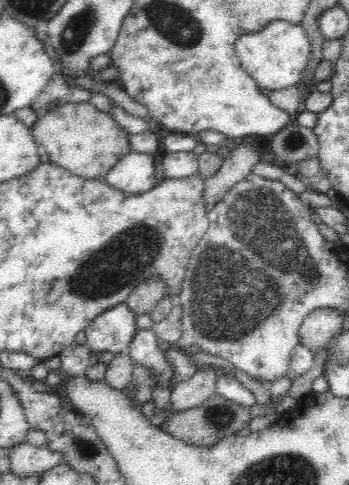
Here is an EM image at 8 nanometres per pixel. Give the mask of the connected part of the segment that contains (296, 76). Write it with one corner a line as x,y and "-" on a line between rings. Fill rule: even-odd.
275,19
254,33
244,33
235,41
235,50
242,68
261,89
281,90
297,84
303,79
303,73
311,56
311,43
300,24
284,23

